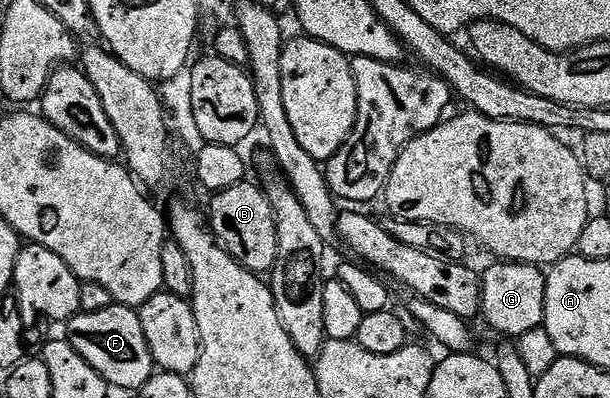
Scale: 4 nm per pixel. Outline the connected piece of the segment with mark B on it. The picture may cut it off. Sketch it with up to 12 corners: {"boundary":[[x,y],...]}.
{"boundary":[[258,182],[214,192],[209,226],[245,269],[277,261],[277,221]]}

